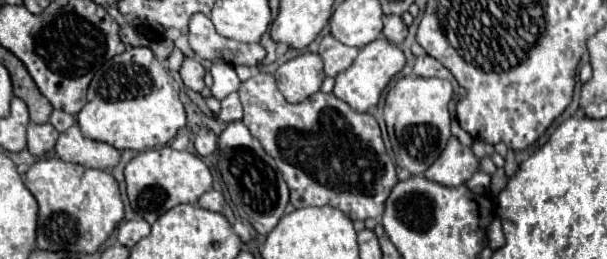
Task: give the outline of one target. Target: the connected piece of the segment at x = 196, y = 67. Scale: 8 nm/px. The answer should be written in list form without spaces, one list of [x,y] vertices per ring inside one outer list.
[[[185,57],[183,65],[181,65],[181,69],[179,69],[179,75],[181,75],[185,87],[189,87],[189,89],[193,89],[193,91],[201,91],[201,89],[205,87],[205,83],[203,83],[205,69],[203,69],[203,65],[201,65],[197,59],[193,59],[193,57]]]

